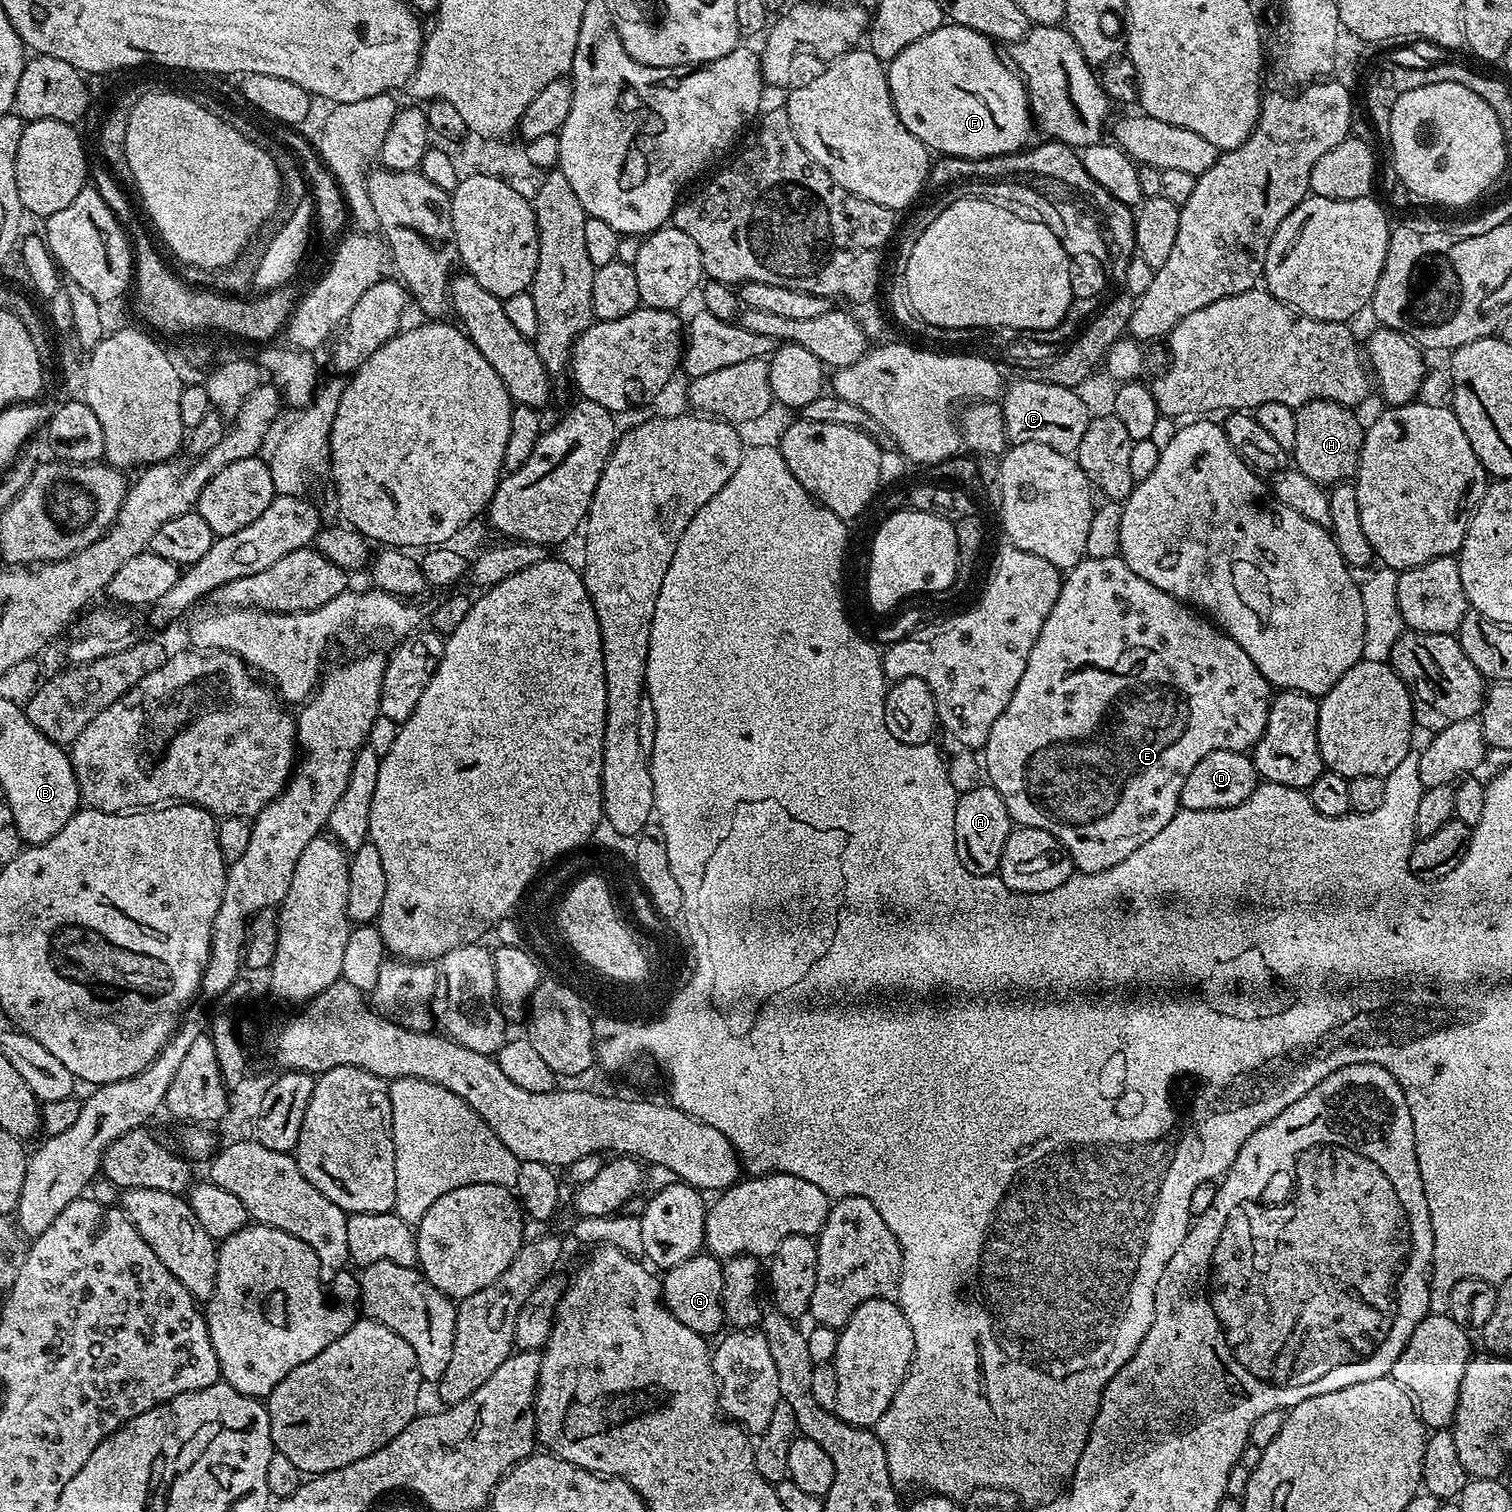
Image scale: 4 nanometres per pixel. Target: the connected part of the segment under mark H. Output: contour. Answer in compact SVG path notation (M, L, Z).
M1311 400L1295 409L1298 427L1296 445L1292 448L1290 456L1294 461L1294 467L1302 474L1306 474L1306 478L1325 486L1335 486L1351 481L1355 477L1356 471L1360 469L1365 425L1360 424L1359 418L1352 412L1355 411L1349 405L1339 404L1333 400Z

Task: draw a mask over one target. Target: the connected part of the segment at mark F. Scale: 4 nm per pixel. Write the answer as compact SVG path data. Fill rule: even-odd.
M945 22L941 28L934 30L934 34L918 38L914 46L906 46L902 54L887 61L886 71L894 110L902 126L906 126L906 130L910 130L910 134L914 134L914 138L918 138L933 153L981 160L987 156L1009 156L1029 143L1028 135L1034 132L1034 121L1028 108L1028 89L1006 60L1004 65L996 48L993 40L978 34L978 30Z

